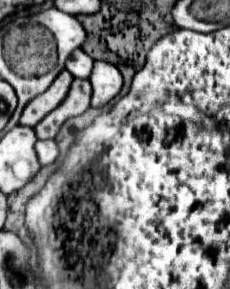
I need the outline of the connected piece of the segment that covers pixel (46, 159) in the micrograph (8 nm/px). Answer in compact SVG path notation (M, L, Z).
M38 141L36 153L42 165L52 165L58 159L58 145L56 141Z

